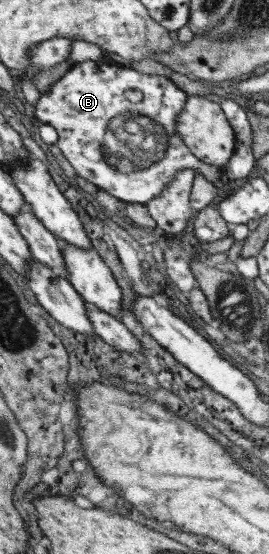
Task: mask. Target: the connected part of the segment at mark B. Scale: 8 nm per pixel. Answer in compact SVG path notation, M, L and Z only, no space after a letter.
M102 57L70 67L64 76L51 85L48 93L41 94L34 107L38 123L49 124L57 131L57 146L77 176L123 202L147 205L181 170L192 169L217 188L223 188L229 182L228 176L220 168L200 162L176 133L175 121L187 97L187 93L163 75L146 75Z

